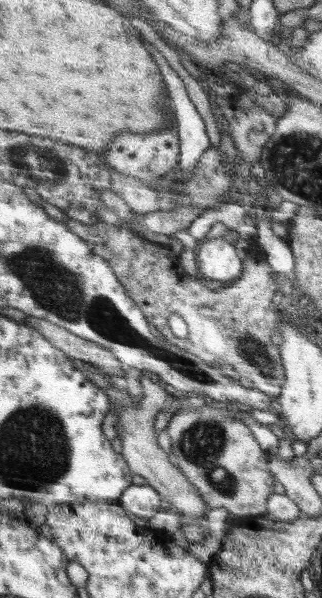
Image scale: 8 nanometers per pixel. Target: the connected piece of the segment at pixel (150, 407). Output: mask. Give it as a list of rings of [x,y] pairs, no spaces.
[[[149,375],[139,377],[141,384],[141,400],[139,403],[133,403],[131,395],[125,389],[118,388],[113,382],[111,388],[104,388],[103,392],[109,396],[111,406],[118,408],[118,419],[115,428],[116,436],[121,440],[121,455],[126,458],[127,464],[130,465],[131,472],[143,476],[153,488],[158,489],[165,498],[169,499],[169,505],[180,510],[186,519],[207,520],[208,506],[203,502],[202,496],[199,496],[197,489],[187,480],[185,473],[178,466],[171,466],[167,454],[159,446],[157,446],[157,436],[153,430],[153,422],[155,416],[161,412],[165,400],[167,400],[167,392],[163,386],[159,386],[159,382],[151,381]]]

